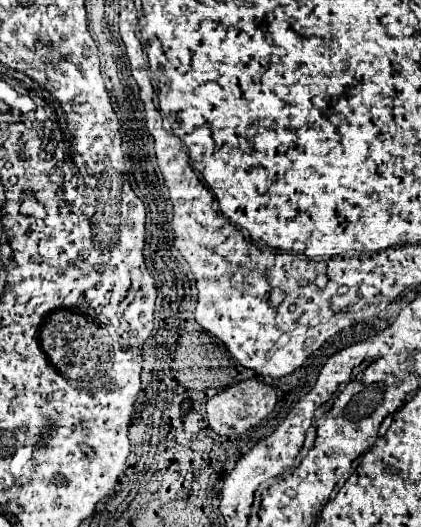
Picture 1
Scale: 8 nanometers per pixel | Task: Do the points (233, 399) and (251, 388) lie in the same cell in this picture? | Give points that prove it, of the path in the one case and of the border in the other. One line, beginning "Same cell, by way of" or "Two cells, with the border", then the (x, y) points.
Same cell, by way of (234, 401)

